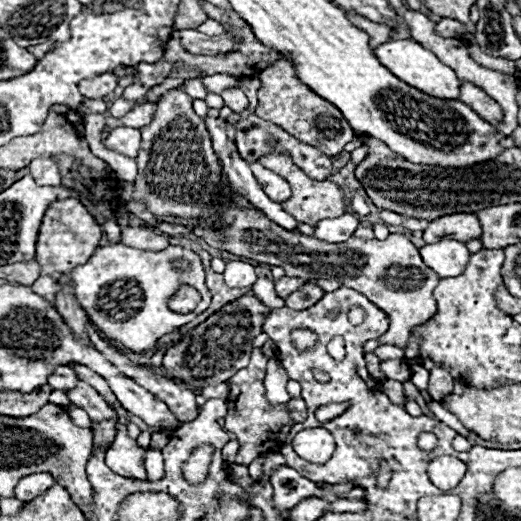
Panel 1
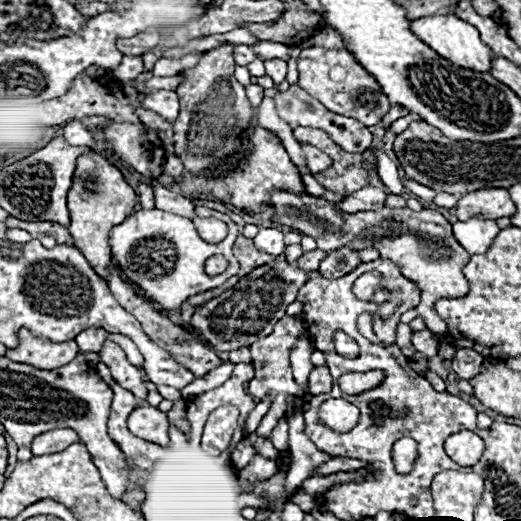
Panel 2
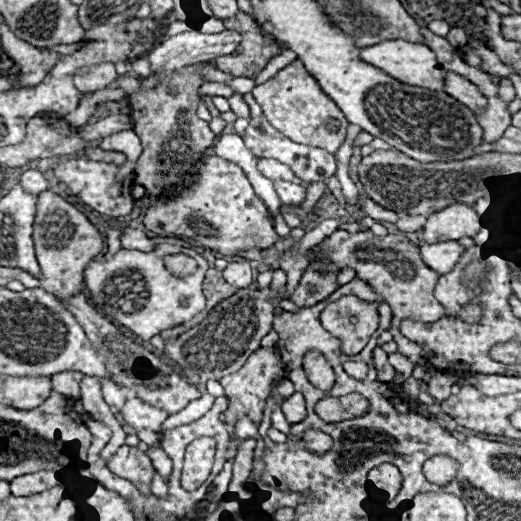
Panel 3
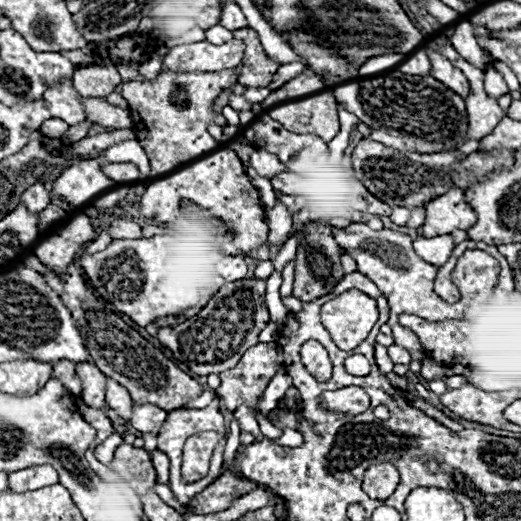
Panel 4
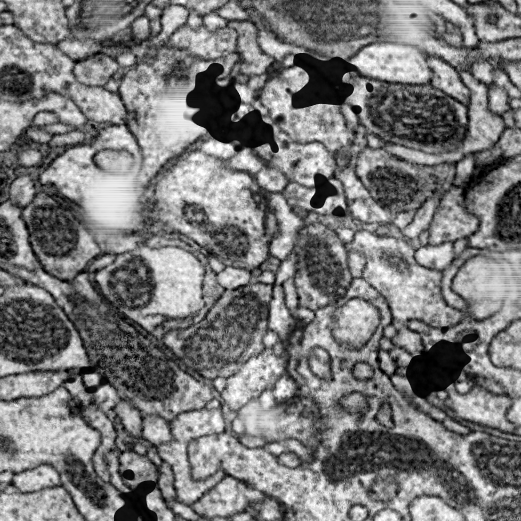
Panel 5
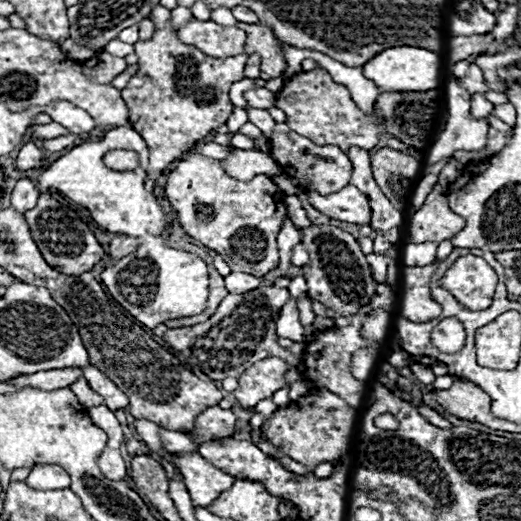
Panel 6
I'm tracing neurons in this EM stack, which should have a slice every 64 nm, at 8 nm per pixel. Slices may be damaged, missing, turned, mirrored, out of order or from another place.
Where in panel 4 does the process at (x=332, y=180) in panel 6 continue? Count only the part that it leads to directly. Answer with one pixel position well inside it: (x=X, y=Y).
(x=303, y=154)

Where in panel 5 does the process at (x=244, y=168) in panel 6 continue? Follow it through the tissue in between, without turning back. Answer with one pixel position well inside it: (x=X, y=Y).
(x=245, y=160)

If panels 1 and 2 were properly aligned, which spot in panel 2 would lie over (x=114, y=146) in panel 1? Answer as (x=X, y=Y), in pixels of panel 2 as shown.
(x=152, y=108)

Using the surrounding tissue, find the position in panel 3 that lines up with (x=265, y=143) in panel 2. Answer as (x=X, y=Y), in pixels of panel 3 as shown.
(x=229, y=176)

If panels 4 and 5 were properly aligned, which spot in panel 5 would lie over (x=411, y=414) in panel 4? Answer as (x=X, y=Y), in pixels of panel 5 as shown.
(x=414, y=419)

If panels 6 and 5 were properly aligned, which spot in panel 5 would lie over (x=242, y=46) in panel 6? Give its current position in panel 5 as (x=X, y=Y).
(x=232, y=44)

